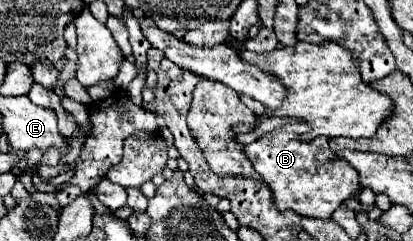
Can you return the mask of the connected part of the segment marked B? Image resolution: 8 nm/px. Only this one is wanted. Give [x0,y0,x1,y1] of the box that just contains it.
[244,123,360,219]

